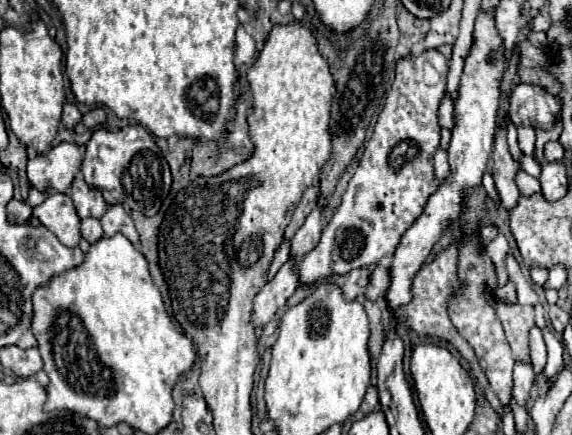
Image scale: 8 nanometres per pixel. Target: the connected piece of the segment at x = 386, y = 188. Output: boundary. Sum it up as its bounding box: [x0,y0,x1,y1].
[297,49,447,287]

